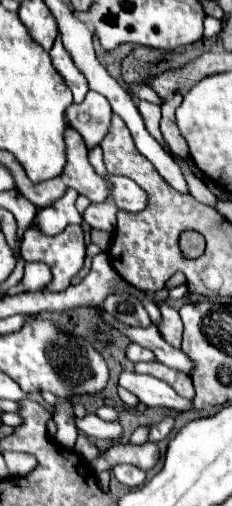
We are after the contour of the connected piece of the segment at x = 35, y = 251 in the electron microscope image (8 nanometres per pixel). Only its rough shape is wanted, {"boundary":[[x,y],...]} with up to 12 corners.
{"boundary":[[24,232],[24,262],[52,270],[48,292],[66,290],[84,266],[84,234]]}

